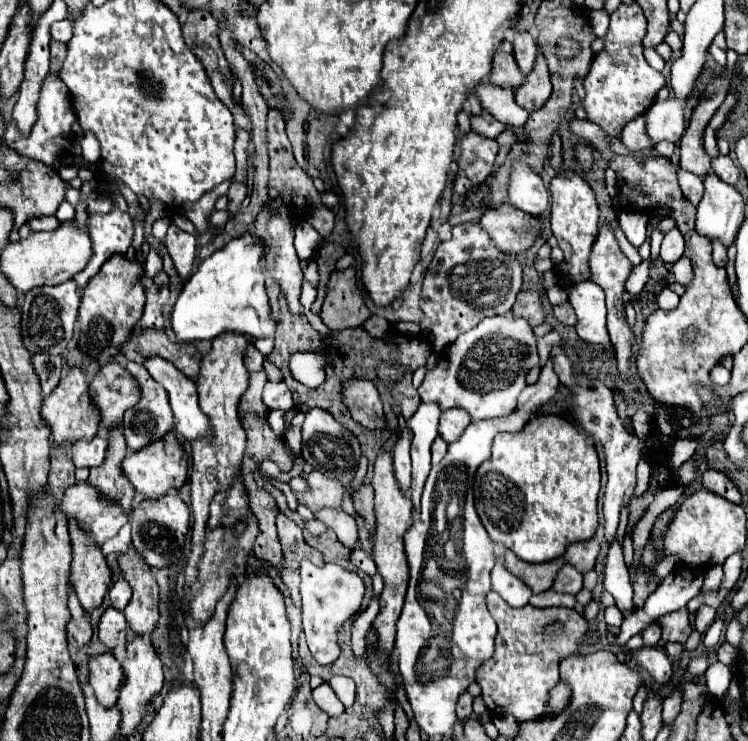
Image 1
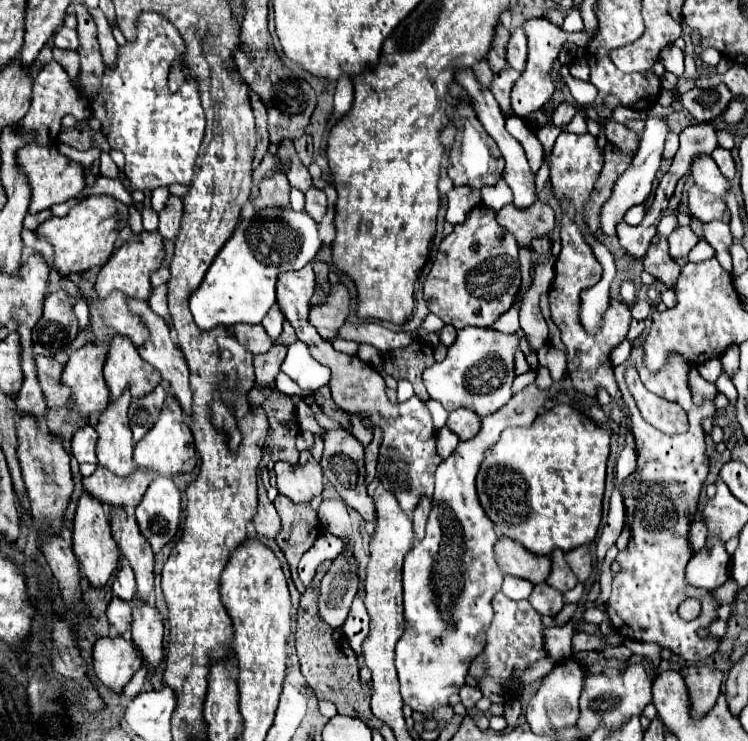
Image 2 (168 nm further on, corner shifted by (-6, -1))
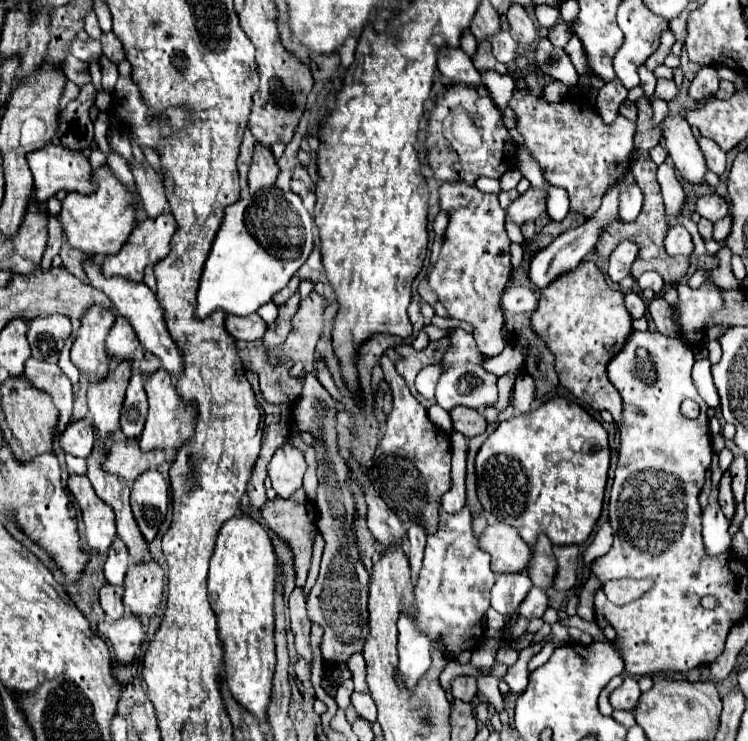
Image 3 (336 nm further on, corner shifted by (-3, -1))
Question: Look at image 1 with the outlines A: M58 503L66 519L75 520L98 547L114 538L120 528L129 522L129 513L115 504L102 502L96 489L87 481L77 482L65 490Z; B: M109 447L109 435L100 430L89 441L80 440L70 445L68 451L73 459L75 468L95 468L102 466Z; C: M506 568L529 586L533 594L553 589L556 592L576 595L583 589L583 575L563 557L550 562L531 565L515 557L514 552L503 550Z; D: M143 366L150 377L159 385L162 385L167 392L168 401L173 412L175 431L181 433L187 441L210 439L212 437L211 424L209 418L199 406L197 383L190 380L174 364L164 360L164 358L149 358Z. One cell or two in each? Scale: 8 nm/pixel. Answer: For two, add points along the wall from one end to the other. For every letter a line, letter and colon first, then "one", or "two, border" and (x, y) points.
A: one
B: one
C: two, border (565, 562), (555, 575), (551, 585), (552, 588)
D: one

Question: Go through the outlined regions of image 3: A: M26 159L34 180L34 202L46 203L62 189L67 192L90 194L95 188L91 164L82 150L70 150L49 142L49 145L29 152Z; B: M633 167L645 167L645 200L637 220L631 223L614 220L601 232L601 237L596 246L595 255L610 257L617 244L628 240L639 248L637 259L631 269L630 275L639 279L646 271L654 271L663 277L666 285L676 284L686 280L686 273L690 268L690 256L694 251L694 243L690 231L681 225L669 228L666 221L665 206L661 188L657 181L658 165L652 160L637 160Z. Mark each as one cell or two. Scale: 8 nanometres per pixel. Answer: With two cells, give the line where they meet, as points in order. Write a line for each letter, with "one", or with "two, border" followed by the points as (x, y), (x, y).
A: one
B: two, border (669, 228), (663, 237), (664, 249), (670, 255), (685, 255), (689, 257)

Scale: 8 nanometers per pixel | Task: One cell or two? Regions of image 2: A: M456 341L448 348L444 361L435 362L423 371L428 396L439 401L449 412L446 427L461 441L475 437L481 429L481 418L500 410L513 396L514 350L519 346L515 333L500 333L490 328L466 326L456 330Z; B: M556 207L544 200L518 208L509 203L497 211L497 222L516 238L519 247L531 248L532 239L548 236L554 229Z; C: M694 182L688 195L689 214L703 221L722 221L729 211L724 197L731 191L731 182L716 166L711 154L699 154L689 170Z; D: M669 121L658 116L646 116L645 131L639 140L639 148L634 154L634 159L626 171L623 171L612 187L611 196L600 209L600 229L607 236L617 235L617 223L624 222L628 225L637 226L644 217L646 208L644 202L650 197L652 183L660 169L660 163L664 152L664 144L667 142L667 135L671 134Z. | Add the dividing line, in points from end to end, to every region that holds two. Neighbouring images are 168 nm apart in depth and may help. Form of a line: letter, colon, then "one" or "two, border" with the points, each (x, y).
A: two, border (449, 412), (462, 407), (472, 410), (481, 417)
B: one
C: two, border (694, 184), (704, 191), (723, 198)
D: two, border (643, 204), (639, 203), (630, 206), (623, 214), (623, 219)

